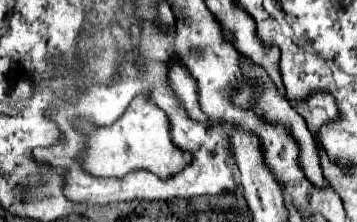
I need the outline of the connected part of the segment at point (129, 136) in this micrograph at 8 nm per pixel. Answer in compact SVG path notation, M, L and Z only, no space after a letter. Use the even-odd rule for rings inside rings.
M143 92L133 98L125 114L111 126L93 126L87 120L79 120L75 124L77 132L81 132L87 138L87 144L83 152L77 156L81 162L83 170L91 176L113 176L113 178L123 178L127 172L133 170L149 170L161 180L167 180L175 176L175 172L181 172L191 164L193 154L177 148L171 142L171 132L169 132L169 118L167 114L155 106L151 100L149 92Z

